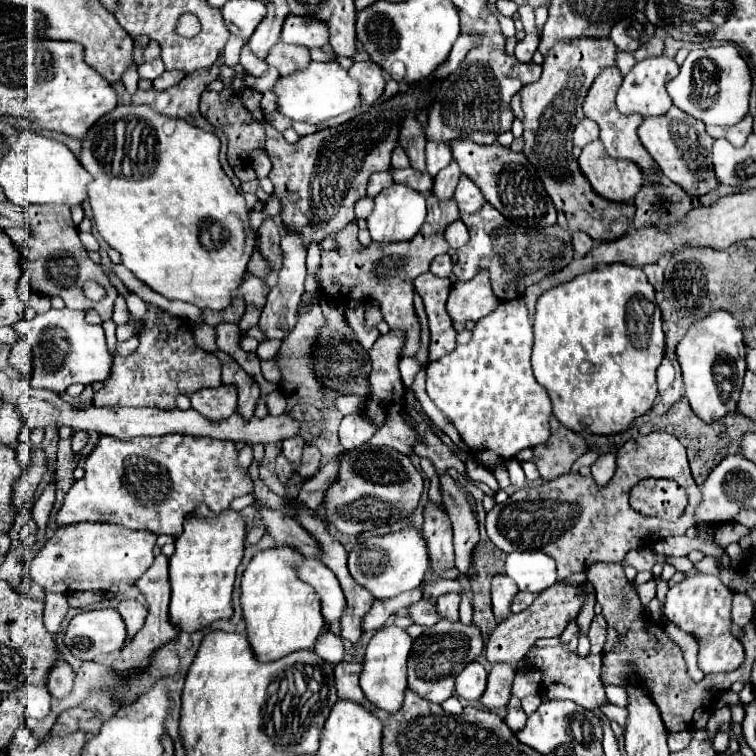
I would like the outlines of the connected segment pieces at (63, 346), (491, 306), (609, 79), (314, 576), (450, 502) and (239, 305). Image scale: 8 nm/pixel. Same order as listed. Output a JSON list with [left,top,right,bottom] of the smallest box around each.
[[30,309,112,395],[446,269,500,325],[584,67,656,179],[296,557,344,623],[440,473,480,579],[222,299,244,323]]

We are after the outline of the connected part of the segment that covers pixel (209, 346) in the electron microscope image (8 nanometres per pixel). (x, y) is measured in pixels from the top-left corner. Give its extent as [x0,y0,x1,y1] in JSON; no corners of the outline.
[196,325,218,353]

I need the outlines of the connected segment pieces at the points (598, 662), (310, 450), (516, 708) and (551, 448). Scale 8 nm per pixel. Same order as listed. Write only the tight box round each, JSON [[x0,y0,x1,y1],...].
[[526,615,606,713],[298,445,320,479],[504,697,526,733],[532,417,588,481]]

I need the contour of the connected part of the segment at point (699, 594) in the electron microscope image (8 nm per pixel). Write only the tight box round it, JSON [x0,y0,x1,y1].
[664,573,744,673]

